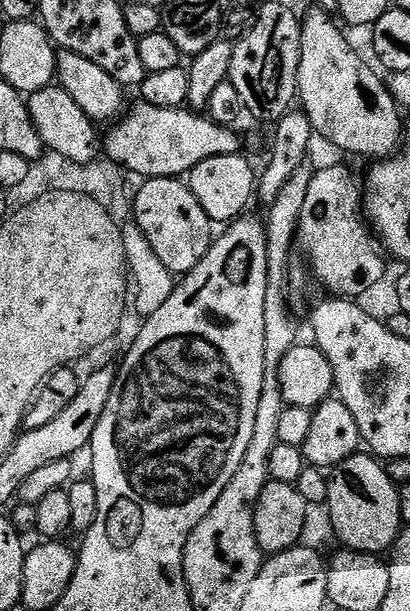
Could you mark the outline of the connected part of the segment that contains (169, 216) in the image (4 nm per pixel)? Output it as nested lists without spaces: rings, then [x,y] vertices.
[[[154,176],[142,184],[145,185],[138,190],[137,197],[134,195],[131,200],[135,227],[143,230],[147,242],[151,242],[151,250],[159,254],[159,262],[163,262],[169,272],[184,274],[195,270],[215,239],[215,225],[203,206],[199,206],[199,198],[195,198],[188,183],[181,178]]]

